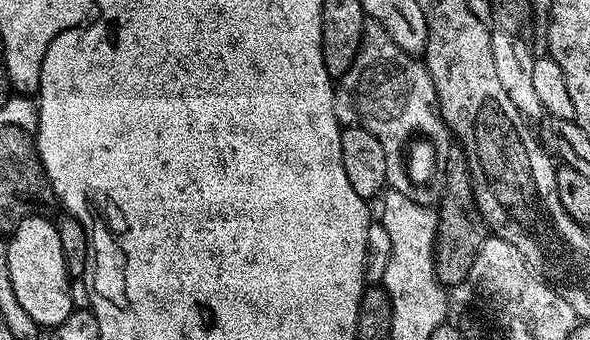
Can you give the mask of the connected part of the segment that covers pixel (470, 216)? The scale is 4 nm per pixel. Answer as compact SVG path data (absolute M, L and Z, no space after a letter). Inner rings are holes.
M462 145L451 146L448 153L448 161L444 164L444 175L446 171L446 192L442 195L442 204L437 204L438 212L438 237L434 247L434 268L438 273L438 279L447 288L453 289L457 283L467 282L472 261L476 261L476 253L480 249L482 240L487 238L488 228L484 218L484 211L481 206L474 204L474 183L475 180L467 172L465 164L465 149Z

